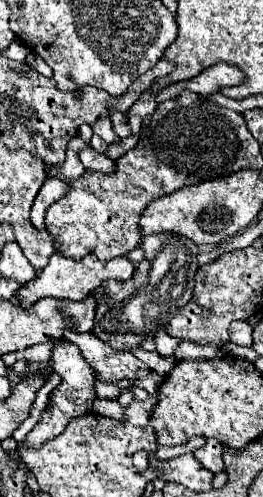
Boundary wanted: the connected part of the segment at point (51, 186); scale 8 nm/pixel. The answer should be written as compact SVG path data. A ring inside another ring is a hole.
M46 179L40 193L36 195L36 201L32 205L32 213L30 213L30 221L36 229L44 229L44 213L50 205L54 205L60 195L66 195L68 191L68 183L62 179Z

